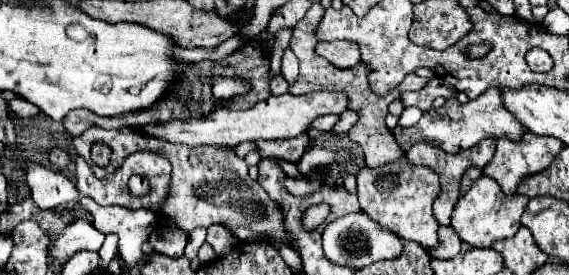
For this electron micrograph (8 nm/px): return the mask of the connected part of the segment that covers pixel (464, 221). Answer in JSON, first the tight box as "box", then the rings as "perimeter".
{"box":[451,176,529,248],"perimeter":[[[481,176],[479,180],[475,180],[471,190],[465,196],[461,196],[459,202],[455,204],[455,210],[451,216],[451,226],[461,236],[463,242],[467,242],[475,248],[487,248],[495,240],[509,238],[511,234],[515,234],[521,228],[521,214],[523,214],[527,202],[529,202],[527,196],[519,196],[519,194],[507,196],[495,180],[491,180],[489,176]]]}

